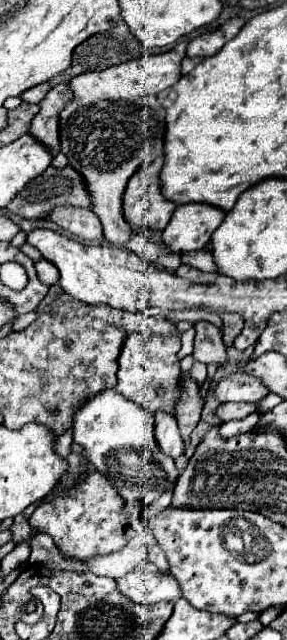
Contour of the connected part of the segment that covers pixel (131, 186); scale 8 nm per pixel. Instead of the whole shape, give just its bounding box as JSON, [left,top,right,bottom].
[123,157,177,231]

